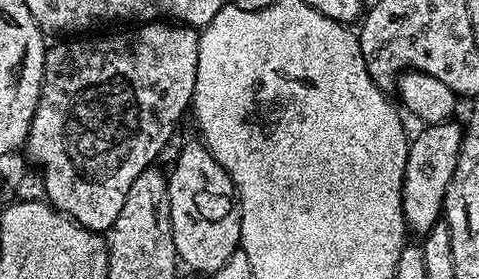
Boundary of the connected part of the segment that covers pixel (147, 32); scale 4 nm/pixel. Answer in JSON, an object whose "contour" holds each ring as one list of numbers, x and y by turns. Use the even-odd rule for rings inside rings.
{"contour":[[144,22,139,26,136,26,136,29,133,32,116,32,113,36,92,36,89,35,87,38,64,38,61,44,56,44,47,49,44,53,44,85,42,86,42,90,40,91,40,101,38,102,38,106,36,107,36,113,34,114,34,118,30,122,30,130,28,131,28,139,26,141,26,153,28,152,28,156,33,160,31,162,41,175,44,176,45,180,45,197,47,203,51,204,52,207,56,208,58,211,64,213,64,215,68,216,72,220,76,221,77,224,83,226,83,228,89,228,92,232,99,232,101,234,107,233,108,229,112,227,112,224,118,218,118,214,122,211,122,202,126,202,126,194,130,190,130,186,134,182,134,178,138,178,138,174,142,174,142,170,146,170,147,168,153,167,156,155,159,154,160,151,164,148,164,143,167,142,168,139,172,136,172,131,176,128,176,123,179,122,180,119,183,118,184,112,189,111,190,105,192,103,192,95,194,94,194,82,198,78,198,50,200,49,200,32,197,29,189,28,179,22]]}

